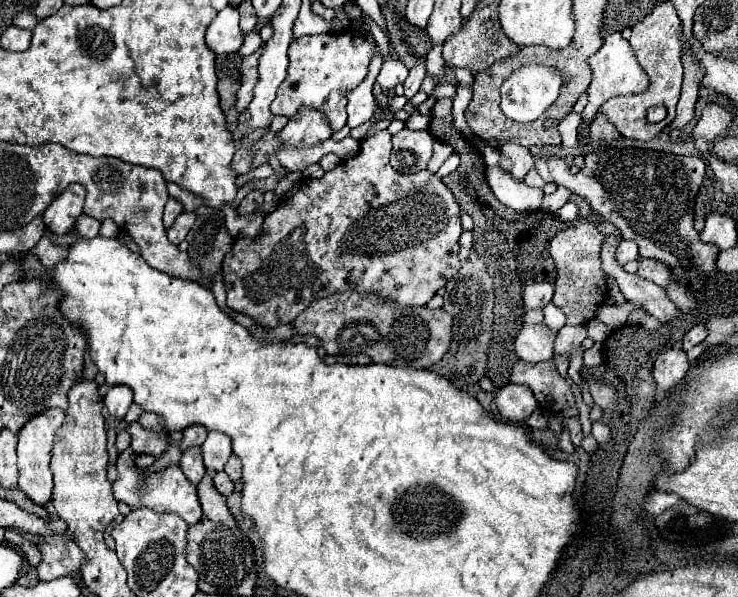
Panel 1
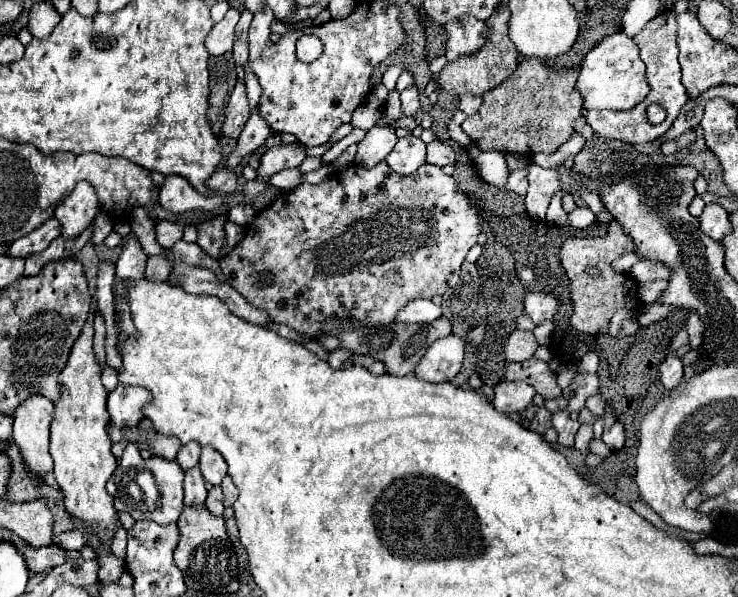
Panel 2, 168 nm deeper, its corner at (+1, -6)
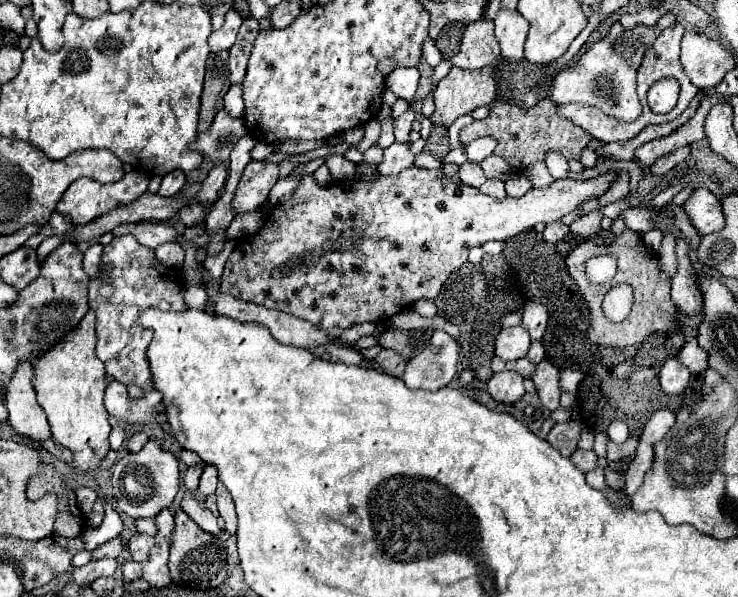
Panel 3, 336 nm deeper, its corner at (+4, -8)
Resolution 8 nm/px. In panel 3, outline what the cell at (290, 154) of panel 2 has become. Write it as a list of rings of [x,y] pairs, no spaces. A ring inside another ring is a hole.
[[[250,162],[238,182],[236,194],[232,198],[234,214],[256,212],[270,194],[270,188],[280,178],[278,164],[274,162]]]

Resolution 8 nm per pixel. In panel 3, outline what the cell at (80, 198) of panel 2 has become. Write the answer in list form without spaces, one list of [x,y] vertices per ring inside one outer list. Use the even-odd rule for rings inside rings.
[[[132,170],[132,172],[124,174],[118,182],[112,182],[112,184],[100,184],[90,178],[78,178],[76,182],[72,182],[72,186],[60,198],[56,212],[70,216],[76,226],[88,224],[88,222],[104,216],[104,212],[114,210],[114,206],[124,206],[124,204],[134,202],[138,196],[142,196],[146,192],[146,188],[148,188],[148,174],[142,170]]]

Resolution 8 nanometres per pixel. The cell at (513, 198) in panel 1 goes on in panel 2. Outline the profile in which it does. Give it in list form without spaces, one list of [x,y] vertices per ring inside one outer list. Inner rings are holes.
[[[483,152],[477,160],[475,166],[479,170],[479,176],[495,188],[507,190],[507,180],[509,180],[509,168],[501,152]]]

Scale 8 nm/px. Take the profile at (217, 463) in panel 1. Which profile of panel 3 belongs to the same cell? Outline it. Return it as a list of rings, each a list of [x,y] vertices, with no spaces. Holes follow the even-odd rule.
[[[206,466],[204,472],[202,472],[202,478],[200,478],[198,494],[200,494],[202,498],[208,498],[208,496],[216,490],[216,484],[218,484],[218,470],[212,468],[212,466]]]

